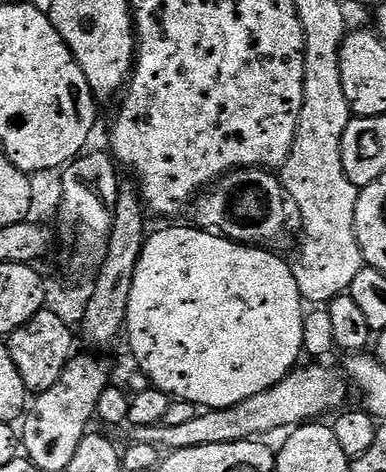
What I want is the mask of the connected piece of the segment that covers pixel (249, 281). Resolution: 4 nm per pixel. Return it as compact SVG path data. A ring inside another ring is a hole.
M193 225L170 226L167 230L158 230L149 235L140 252L140 260L136 264L136 276L132 280L132 296L128 296L128 316L126 317L125 337L130 337L130 350L138 361L137 369L150 377L151 387L163 390L171 399L191 402L194 406L206 410L223 410L232 408L244 400L252 400L252 396L260 396L268 392L280 380L287 378L299 365L304 351L304 320L306 314L304 299L300 288L296 284L296 276L291 263L269 254L269 249L259 248L254 244L234 242L231 238L224 238L217 232L199 230Z

